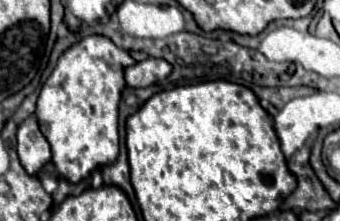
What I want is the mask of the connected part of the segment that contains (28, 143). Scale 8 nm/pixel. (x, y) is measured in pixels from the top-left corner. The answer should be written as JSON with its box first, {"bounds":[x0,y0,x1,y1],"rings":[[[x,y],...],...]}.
{"bounds":[18,117,50,175],"rings":[[[28,117],[18,127],[18,157],[22,161],[22,167],[30,171],[30,175],[36,175],[46,163],[50,163],[50,143],[38,129],[36,117]]]}

